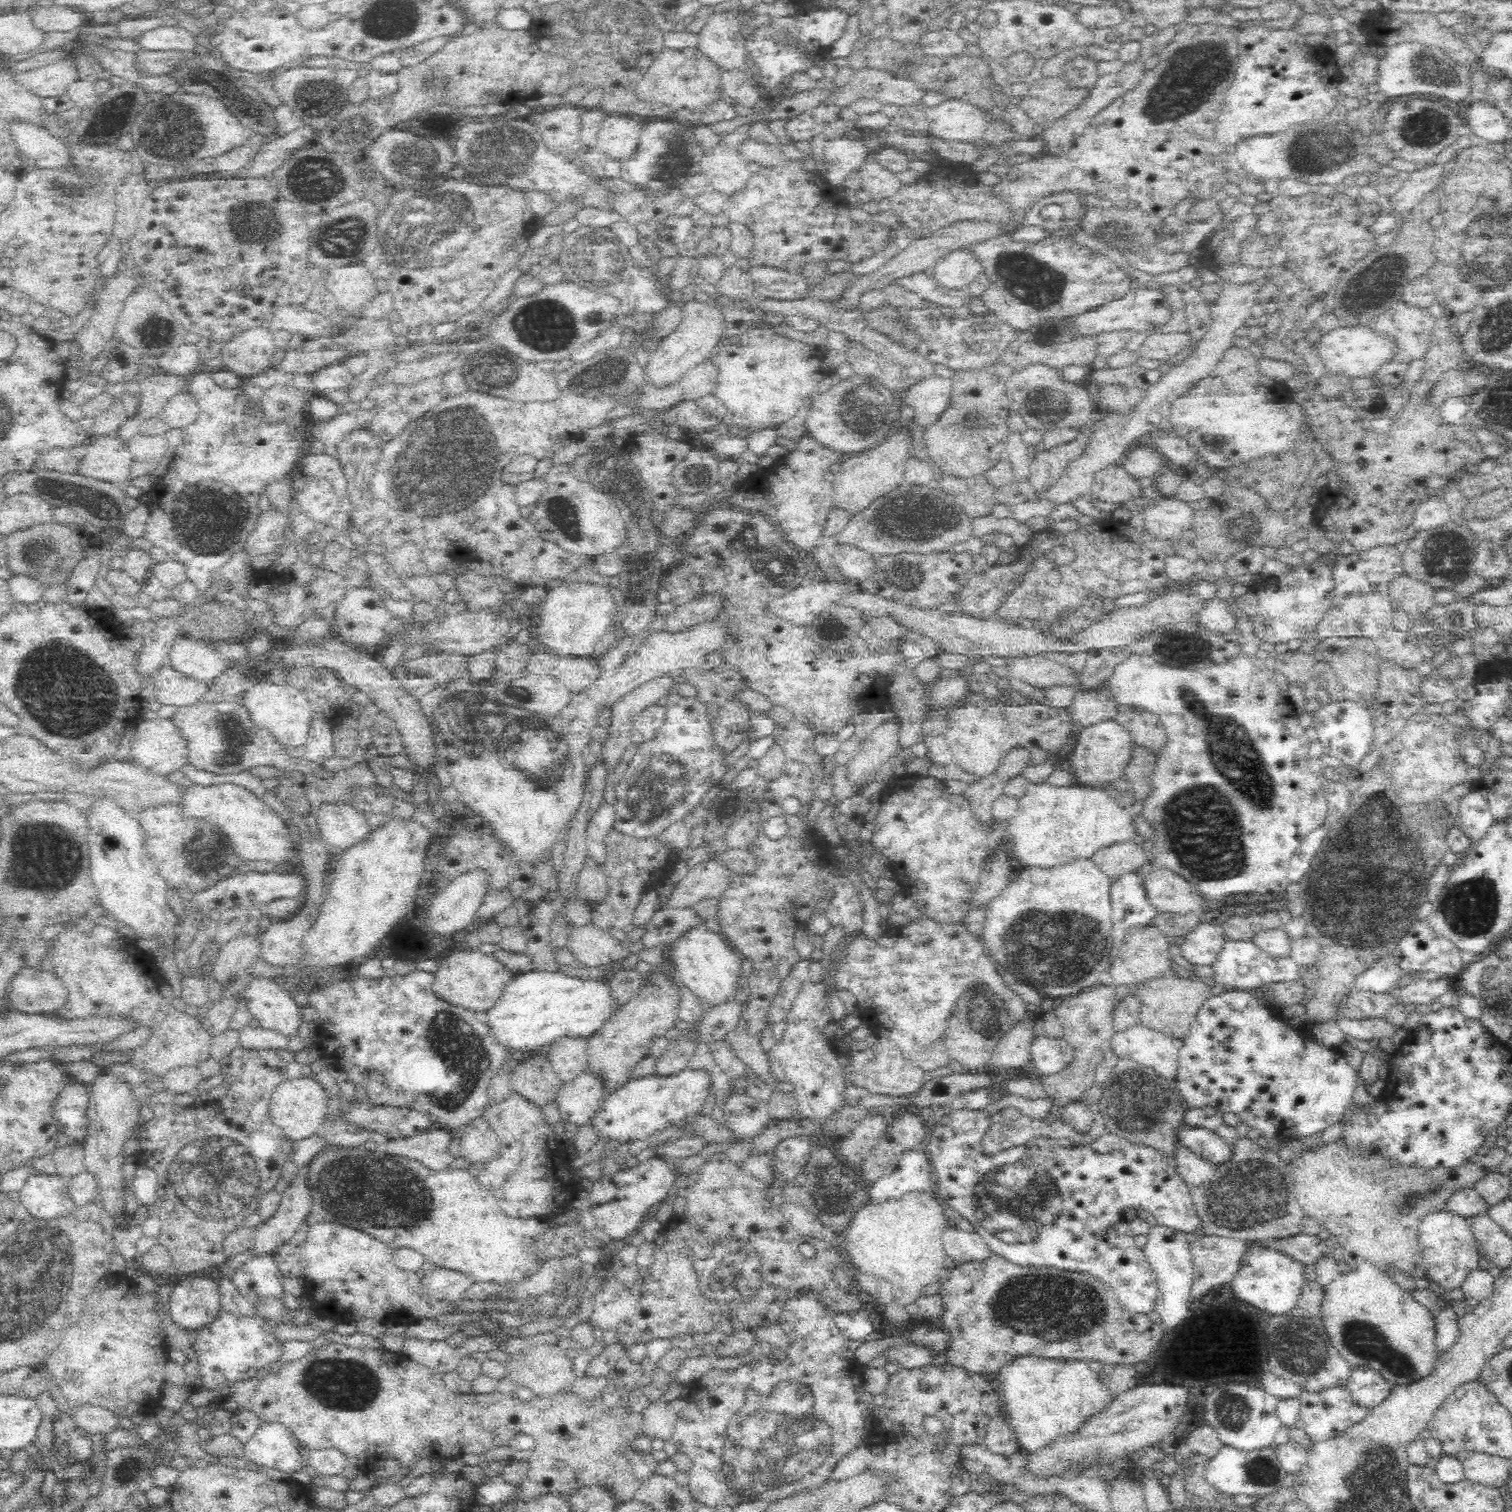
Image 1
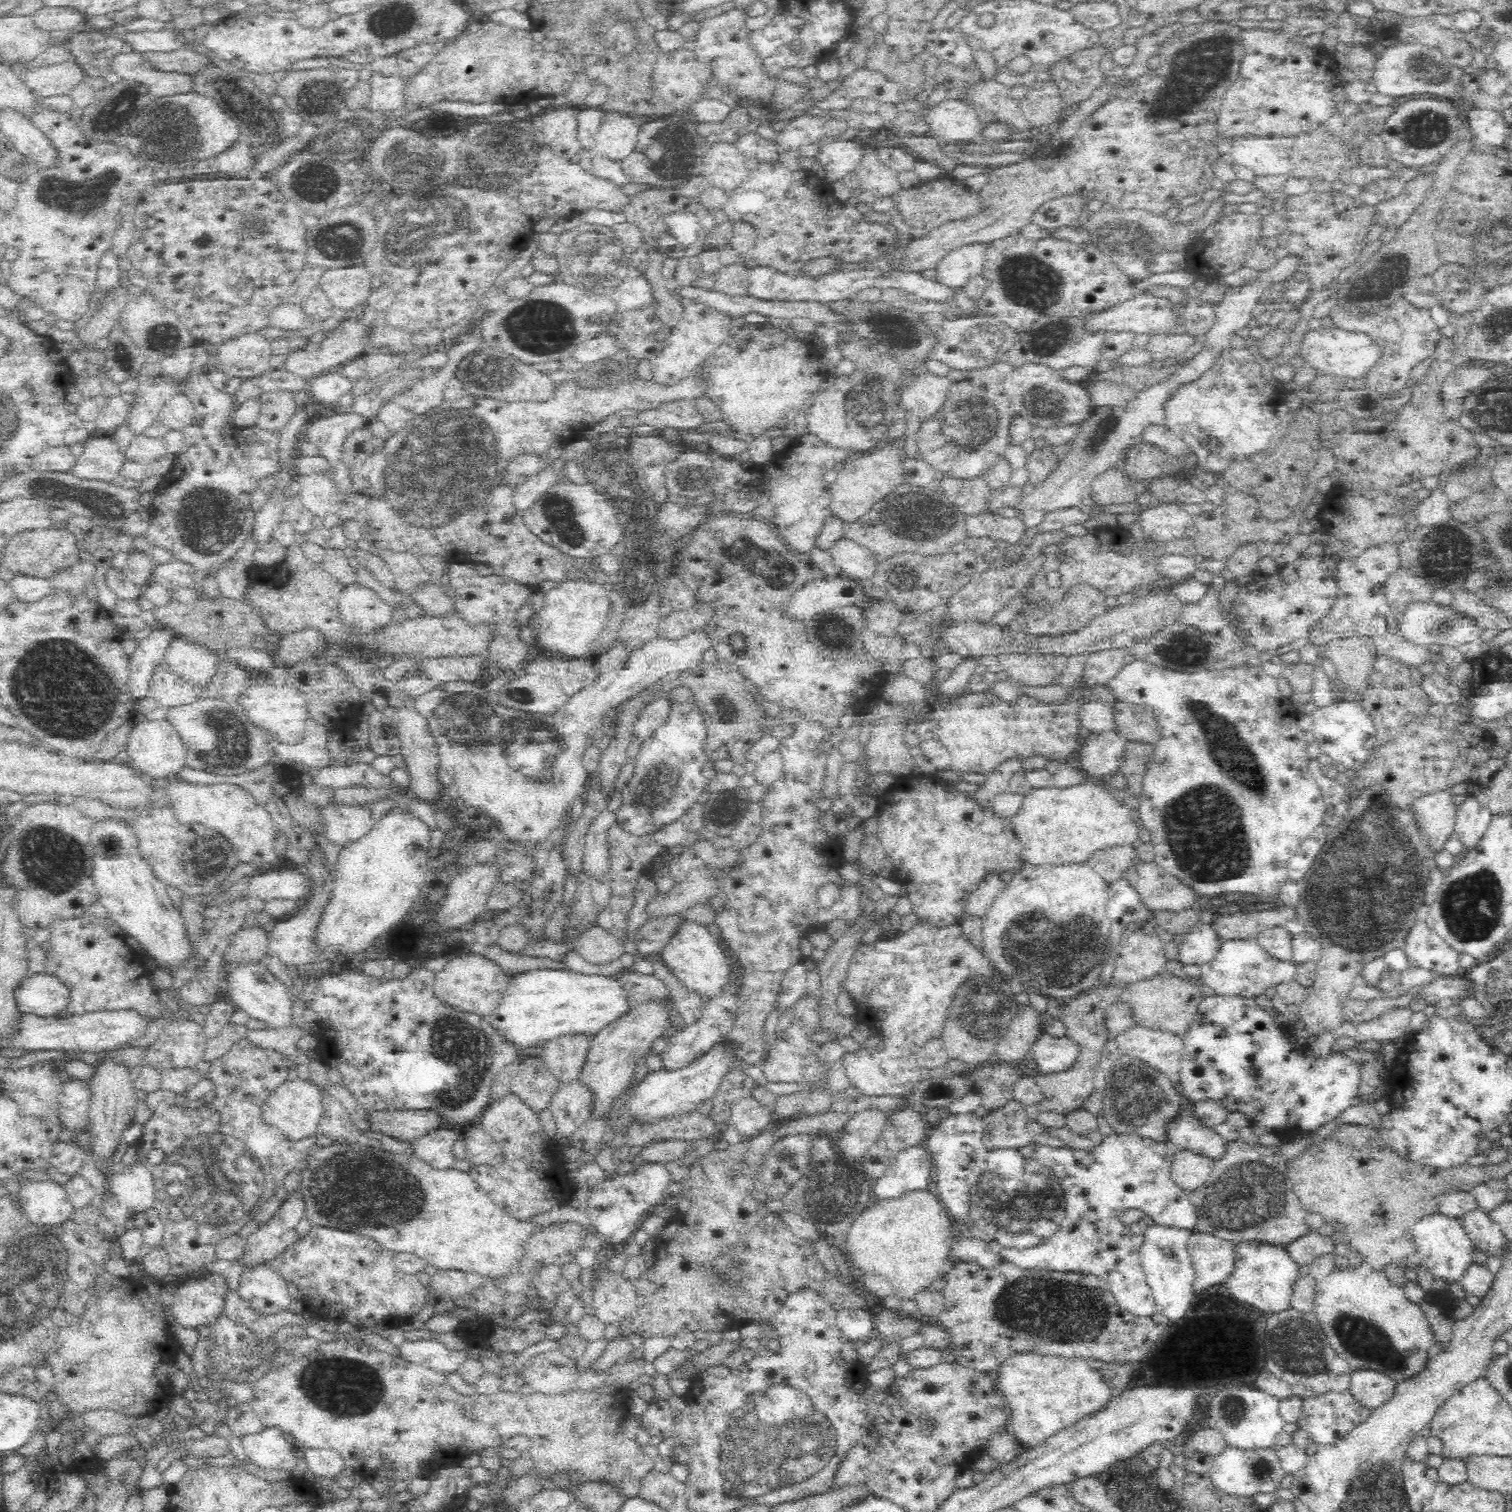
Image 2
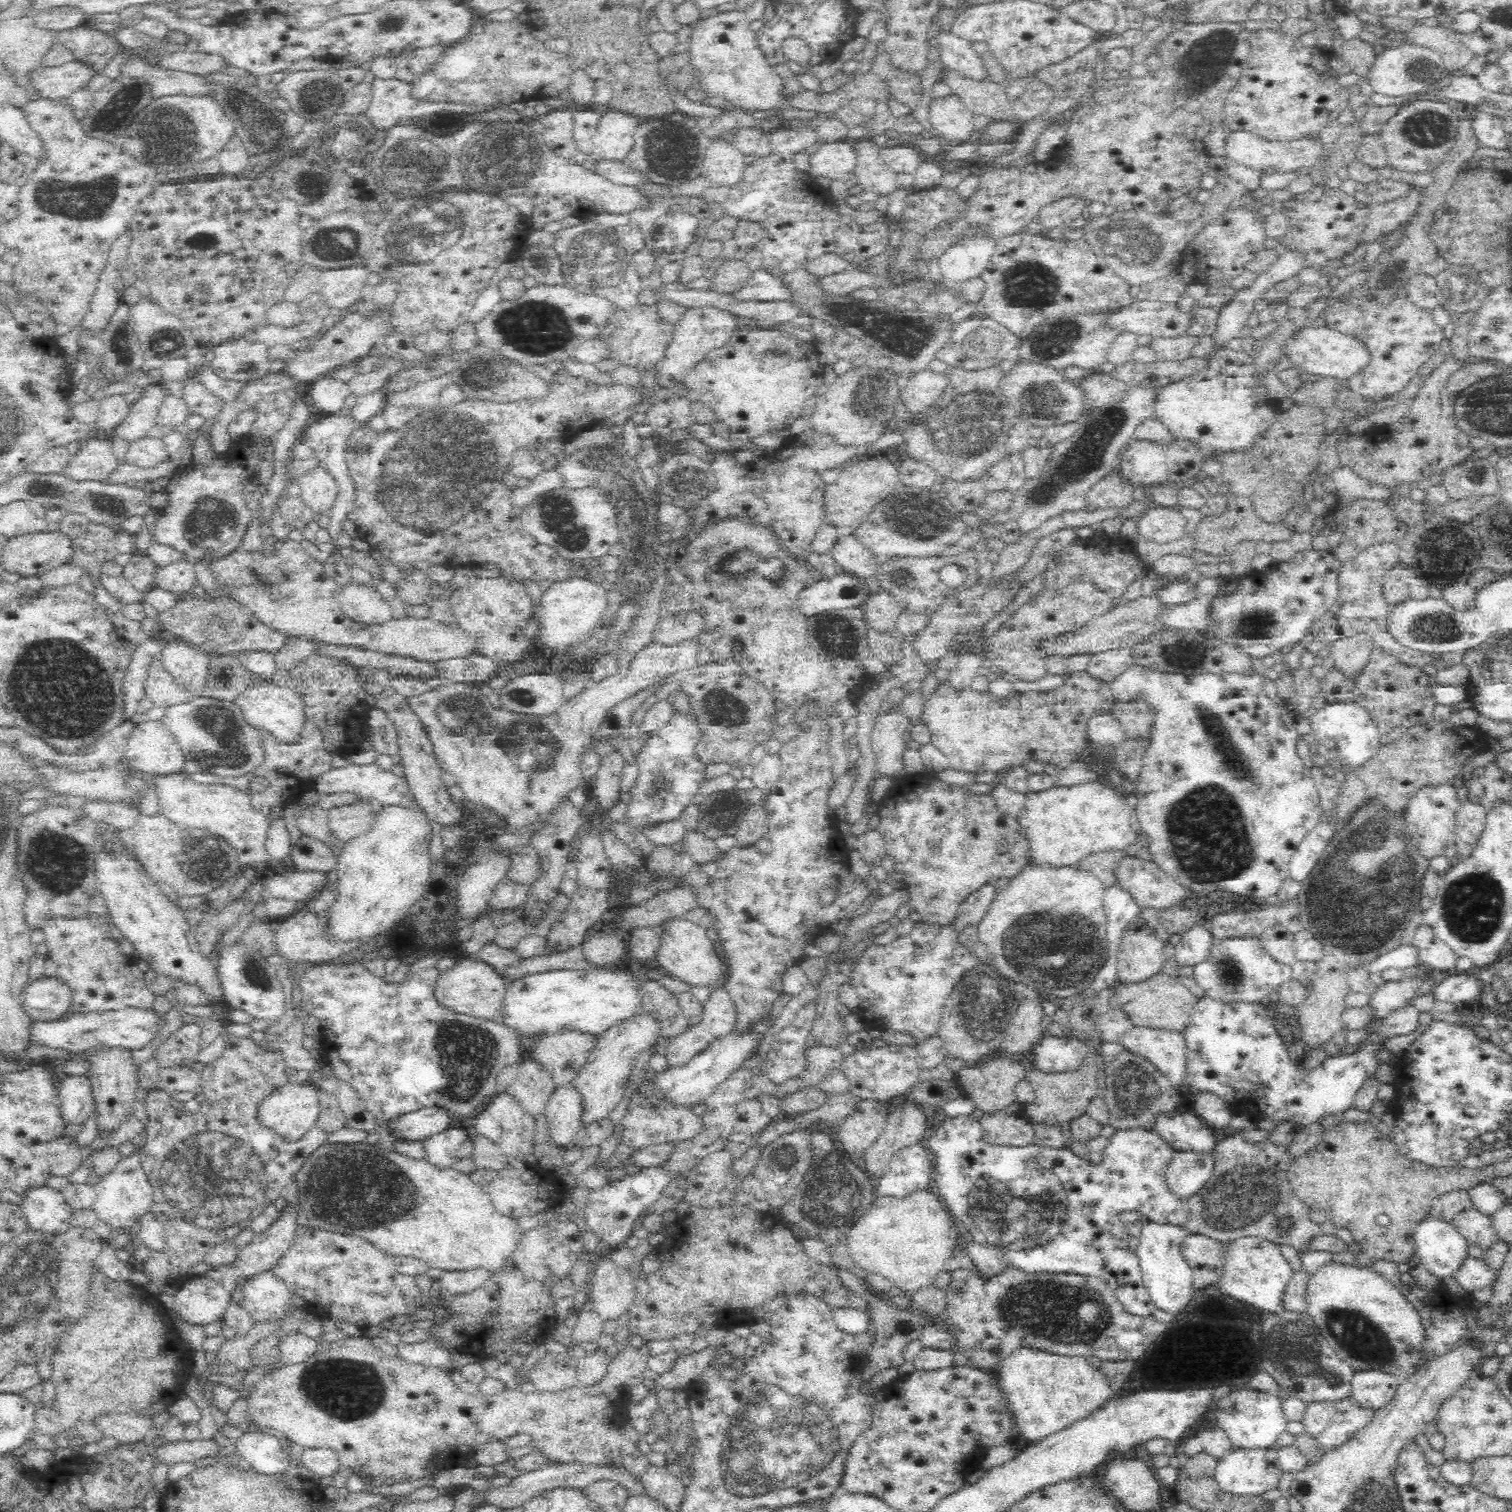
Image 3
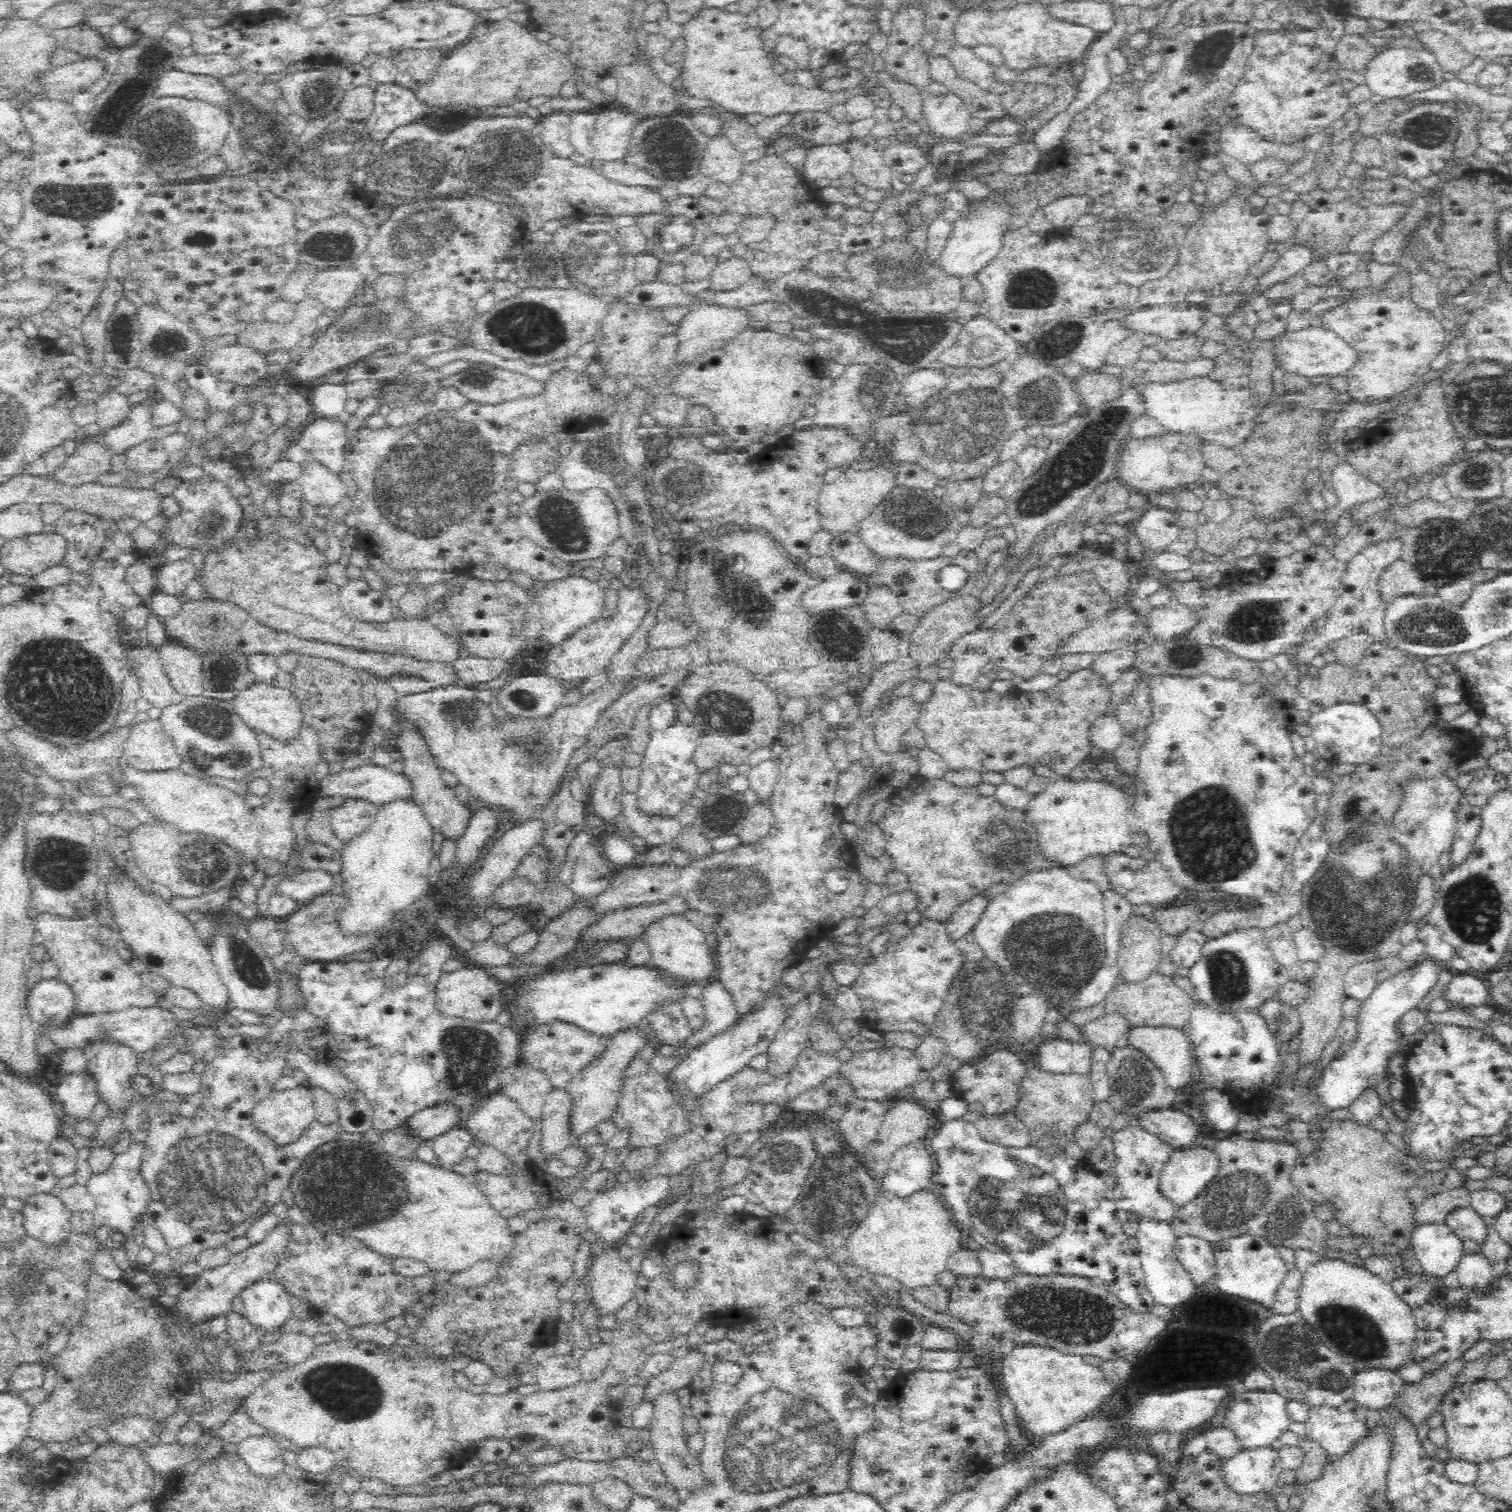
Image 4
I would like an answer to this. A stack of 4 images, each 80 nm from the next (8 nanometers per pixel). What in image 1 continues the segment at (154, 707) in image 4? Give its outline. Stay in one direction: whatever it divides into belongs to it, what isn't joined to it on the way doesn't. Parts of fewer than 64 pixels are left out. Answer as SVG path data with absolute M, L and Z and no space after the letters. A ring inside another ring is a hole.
M166 663L154 677L158 698L163 705L185 707L196 704L208 692L206 684L200 680L190 680L170 664Z

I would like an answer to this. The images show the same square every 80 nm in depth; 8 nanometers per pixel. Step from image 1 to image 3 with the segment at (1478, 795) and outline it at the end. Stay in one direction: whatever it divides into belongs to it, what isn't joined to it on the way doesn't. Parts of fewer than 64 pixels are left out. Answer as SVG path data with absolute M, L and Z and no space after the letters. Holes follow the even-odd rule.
M1470 800L1462 801L1455 810L1455 844L1458 855L1456 859L1470 856L1484 828L1486 828L1487 814L1489 811L1484 806Z

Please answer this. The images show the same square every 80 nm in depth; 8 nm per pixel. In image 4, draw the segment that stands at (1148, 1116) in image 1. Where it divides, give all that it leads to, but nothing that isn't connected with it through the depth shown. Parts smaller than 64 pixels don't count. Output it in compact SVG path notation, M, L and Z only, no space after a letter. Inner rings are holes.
M1130 1047L1114 1048L1107 1062L1110 1096L1107 1099L1114 1114L1122 1114L1130 1125L1138 1124L1146 1113L1172 1109L1176 1102L1176 1089L1169 1085L1162 1071L1142 1052Z

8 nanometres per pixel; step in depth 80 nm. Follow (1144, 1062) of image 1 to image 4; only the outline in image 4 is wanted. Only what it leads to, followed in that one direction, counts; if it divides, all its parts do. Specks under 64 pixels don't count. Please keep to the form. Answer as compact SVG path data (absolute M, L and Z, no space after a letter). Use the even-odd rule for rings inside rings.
M1139 1026L1130 1029L1127 1036L1127 1046L1150 1058L1174 1089L1190 1082L1193 1064L1183 1029Z

